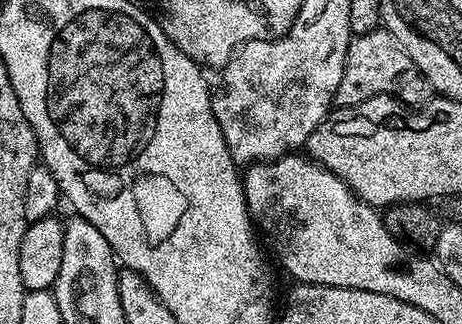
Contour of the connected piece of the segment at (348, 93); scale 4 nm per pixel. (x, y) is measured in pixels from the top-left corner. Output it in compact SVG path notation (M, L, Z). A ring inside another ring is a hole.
M385 28L351 37L344 64L344 76L340 80L340 88L336 88L335 107L359 106L364 104L364 100L389 96L411 108L418 108L431 94L430 83L420 72L420 68L412 64L408 52L400 48L398 41Z

